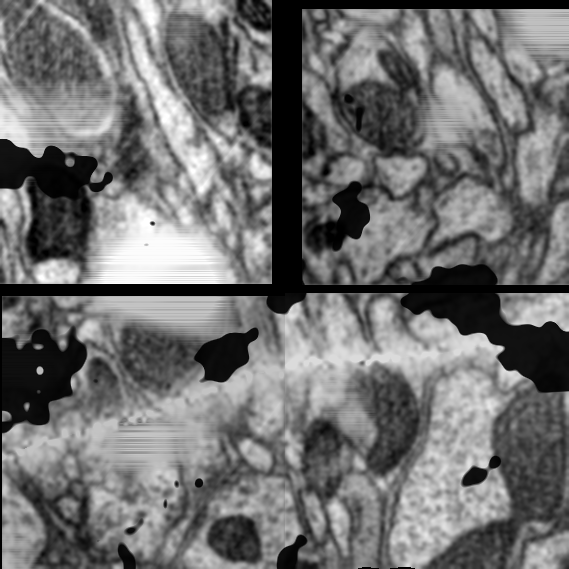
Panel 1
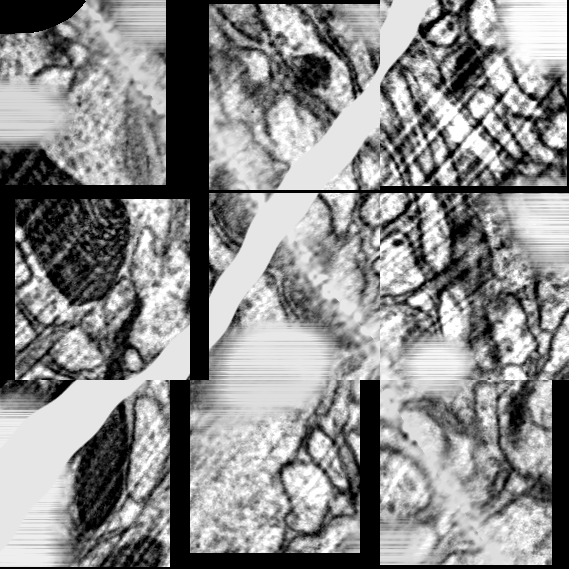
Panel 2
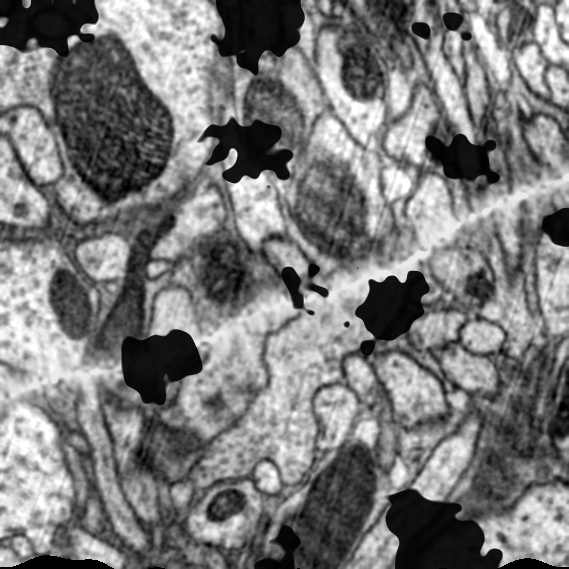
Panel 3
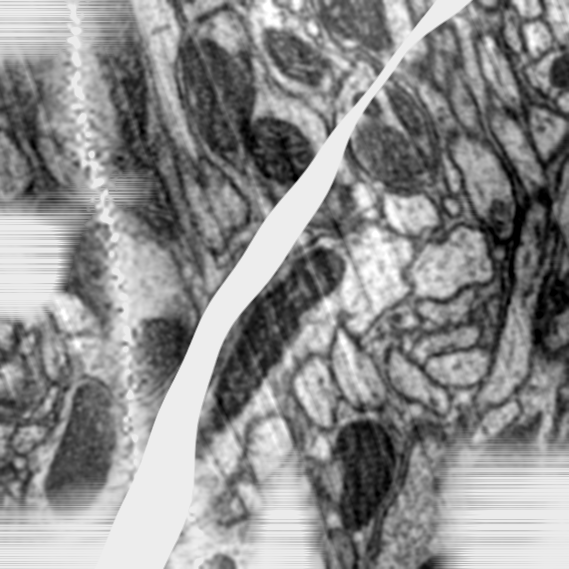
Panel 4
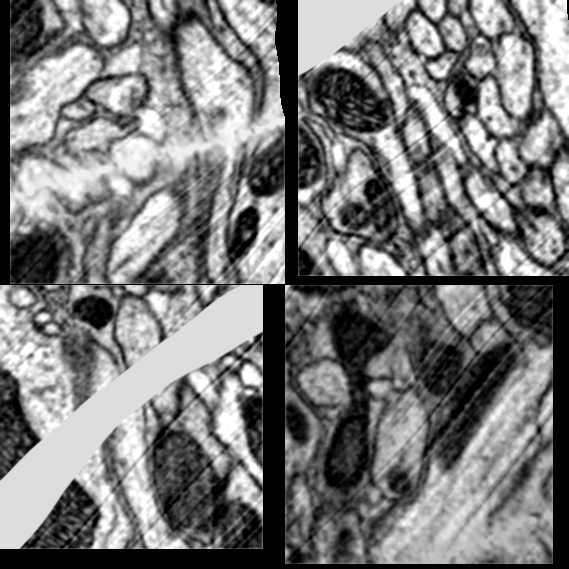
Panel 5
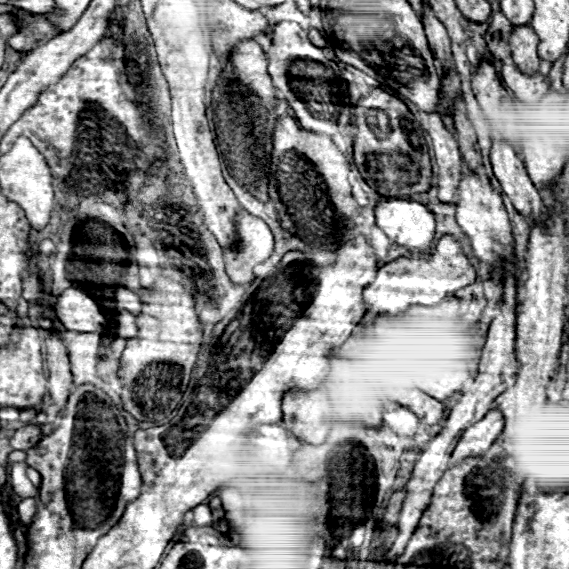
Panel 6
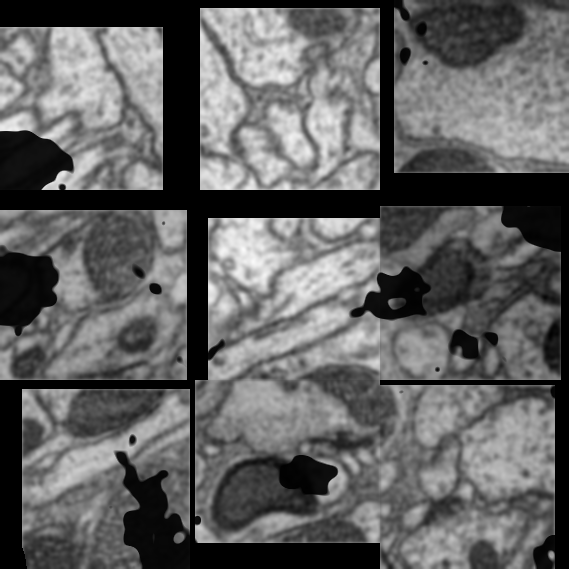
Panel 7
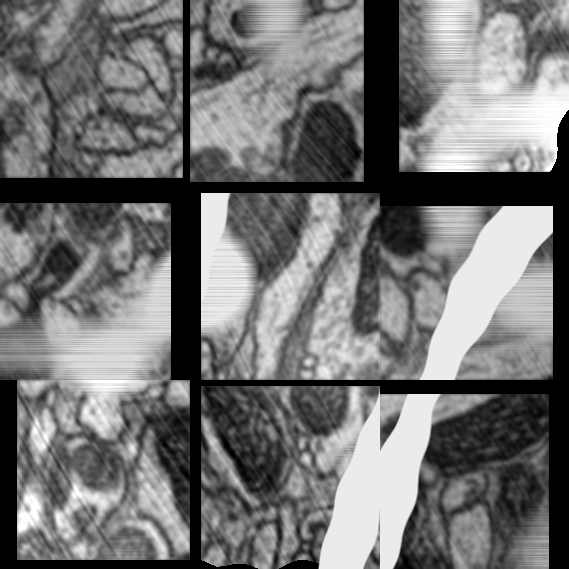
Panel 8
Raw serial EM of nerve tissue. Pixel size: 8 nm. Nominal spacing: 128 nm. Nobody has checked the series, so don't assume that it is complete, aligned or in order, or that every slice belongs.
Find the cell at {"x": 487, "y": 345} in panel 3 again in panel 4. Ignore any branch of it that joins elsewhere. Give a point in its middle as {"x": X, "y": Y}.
{"x": 464, "y": 370}

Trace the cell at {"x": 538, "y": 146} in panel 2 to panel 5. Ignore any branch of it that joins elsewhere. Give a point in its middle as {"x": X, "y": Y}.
{"x": 511, "y": 166}

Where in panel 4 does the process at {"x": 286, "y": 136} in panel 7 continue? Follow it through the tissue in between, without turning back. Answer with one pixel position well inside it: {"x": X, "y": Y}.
{"x": 466, "y": 336}

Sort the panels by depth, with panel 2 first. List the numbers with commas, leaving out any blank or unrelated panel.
2, 3, 5, 8, 6, 4, 1, 7

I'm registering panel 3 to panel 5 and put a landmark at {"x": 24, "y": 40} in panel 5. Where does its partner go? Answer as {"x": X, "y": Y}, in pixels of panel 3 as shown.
{"x": 348, "y": 216}

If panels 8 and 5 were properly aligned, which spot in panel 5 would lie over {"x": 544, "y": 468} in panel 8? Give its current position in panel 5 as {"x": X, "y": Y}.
{"x": 422, "y": 383}

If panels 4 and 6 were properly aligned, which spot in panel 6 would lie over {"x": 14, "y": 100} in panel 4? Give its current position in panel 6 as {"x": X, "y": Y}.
{"x": 25, "y": 98}

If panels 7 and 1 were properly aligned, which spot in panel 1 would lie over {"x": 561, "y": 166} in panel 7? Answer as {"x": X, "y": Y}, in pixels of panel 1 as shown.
{"x": 387, "y": 524}

